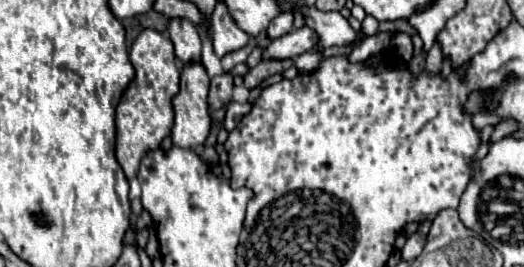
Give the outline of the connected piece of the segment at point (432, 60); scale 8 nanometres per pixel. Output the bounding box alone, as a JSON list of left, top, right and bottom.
[426,43,442,75]

